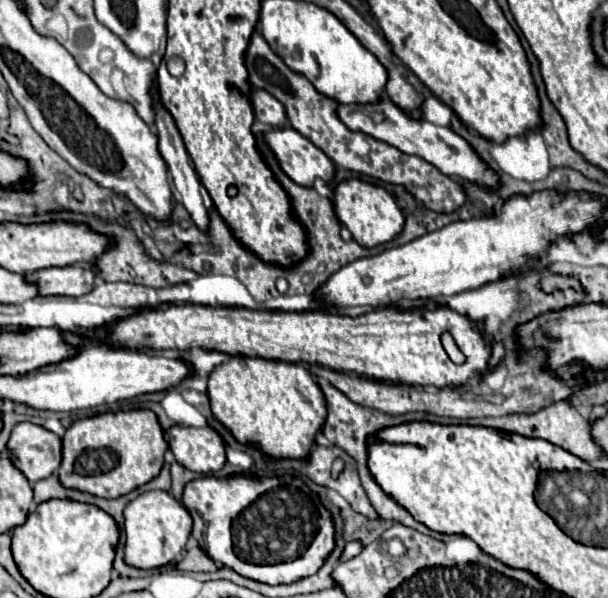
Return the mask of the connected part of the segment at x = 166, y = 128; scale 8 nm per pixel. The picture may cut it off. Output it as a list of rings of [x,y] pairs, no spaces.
[[[155,95],[155,111],[157,111],[157,117],[155,117],[155,123],[157,123],[157,135],[159,135],[159,151],[163,155],[163,159],[167,161],[169,165],[169,171],[171,171],[171,177],[173,177],[173,185],[177,189],[177,197],[179,201],[183,203],[183,207],[189,211],[193,223],[199,227],[199,231],[207,233],[209,229],[209,209],[205,207],[203,203],[203,195],[201,195],[201,183],[199,183],[199,177],[189,161],[189,155],[185,151],[185,145],[183,145],[183,139],[175,127],[175,121],[173,117],[163,109],[163,105],[159,103],[159,95]]]

